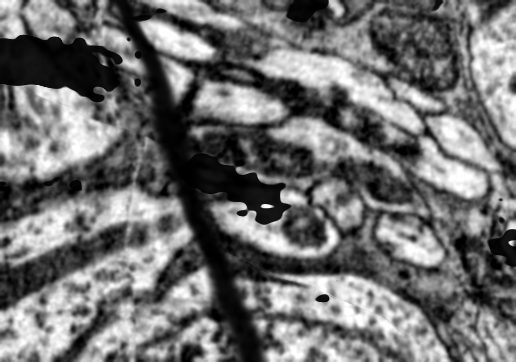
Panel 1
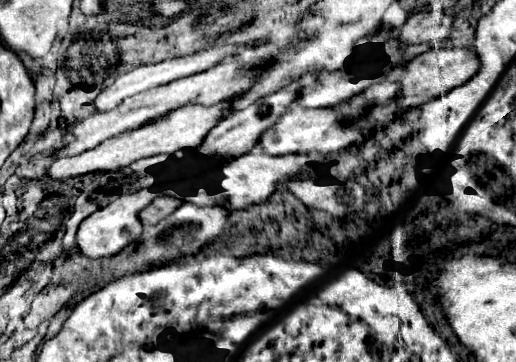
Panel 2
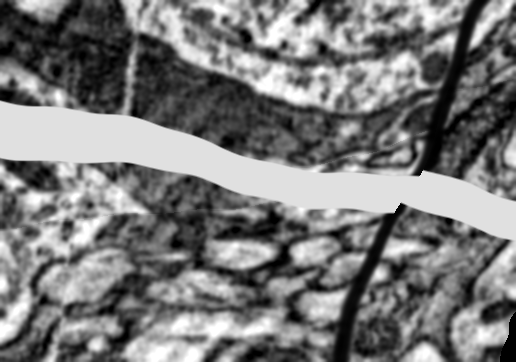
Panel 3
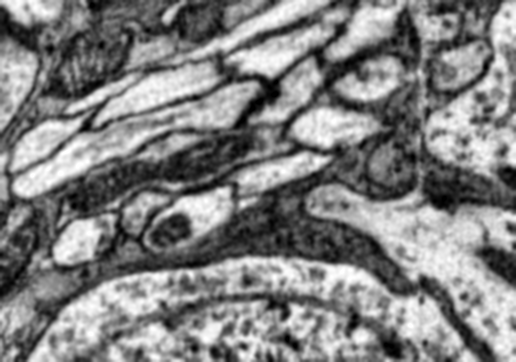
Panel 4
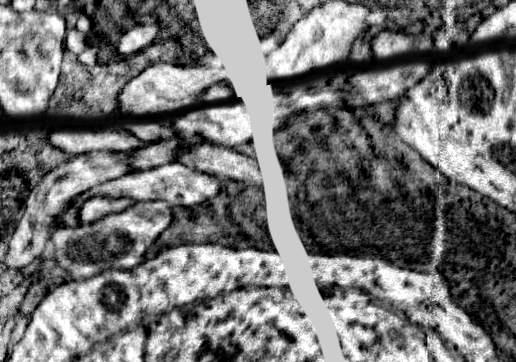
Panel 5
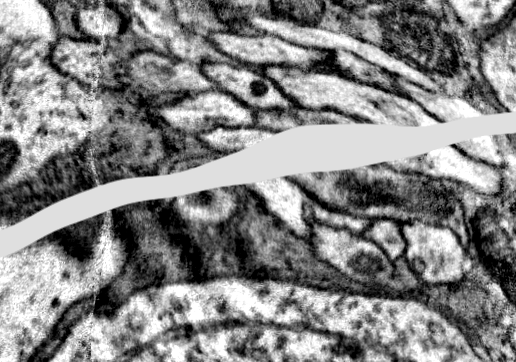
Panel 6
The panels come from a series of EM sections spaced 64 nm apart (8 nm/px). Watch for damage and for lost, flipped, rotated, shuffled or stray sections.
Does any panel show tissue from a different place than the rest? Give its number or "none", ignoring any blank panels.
none

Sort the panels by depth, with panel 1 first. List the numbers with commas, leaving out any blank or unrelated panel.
1, 4, 6, 2, 3, 5

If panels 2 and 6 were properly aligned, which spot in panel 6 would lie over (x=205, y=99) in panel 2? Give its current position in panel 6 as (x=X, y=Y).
(x=309, y=72)

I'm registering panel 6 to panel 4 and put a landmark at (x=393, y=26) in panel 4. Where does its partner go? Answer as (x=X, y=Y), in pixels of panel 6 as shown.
(x=128, y=24)

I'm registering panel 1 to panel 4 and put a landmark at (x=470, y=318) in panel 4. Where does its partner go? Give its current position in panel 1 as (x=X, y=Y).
(x=75, y=324)

